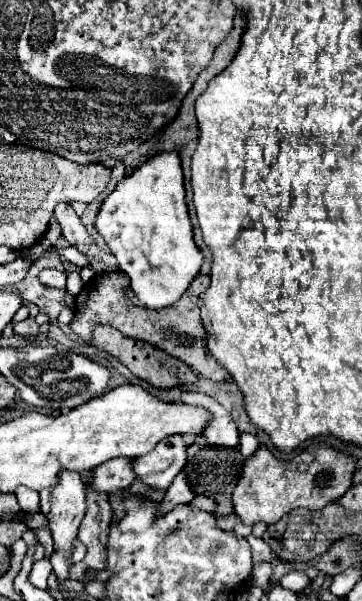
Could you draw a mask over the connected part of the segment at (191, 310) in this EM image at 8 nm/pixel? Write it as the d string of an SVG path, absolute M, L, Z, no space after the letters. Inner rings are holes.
M118 272L94 276L88 284L84 284L82 292L76 296L76 310L74 310L74 318L70 322L72 332L90 344L94 324L108 324L108 326L120 330L124 336L130 336L136 340L146 340L146 342L162 348L164 352L180 358L196 374L200 374L212 382L226 380L228 374L224 372L224 368L220 370L218 362L212 360L212 356L206 356L206 346L204 346L206 332L200 322L200 308L196 304L198 294L202 294L208 288L210 276L198 274L196 280L190 284L190 288L182 294L182 298L176 304L172 304L168 308L160 308L160 310L148 310L148 308L138 308L138 306L130 304L130 300L126 300L126 296L124 296L126 284L128 284L128 276L118 274Z

